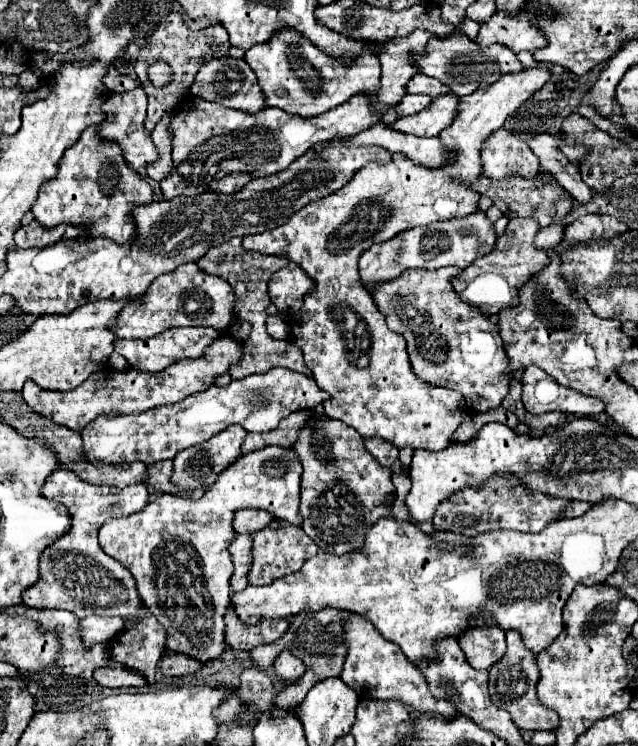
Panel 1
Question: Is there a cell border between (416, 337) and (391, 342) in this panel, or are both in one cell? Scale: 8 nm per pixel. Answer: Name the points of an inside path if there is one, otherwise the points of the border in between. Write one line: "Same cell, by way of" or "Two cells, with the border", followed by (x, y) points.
Two cells, with the border (377, 306), (379, 312), (384, 314), (387, 326), (393, 332), (398, 332), (405, 338), (406, 349), (413, 372), (419, 377)

